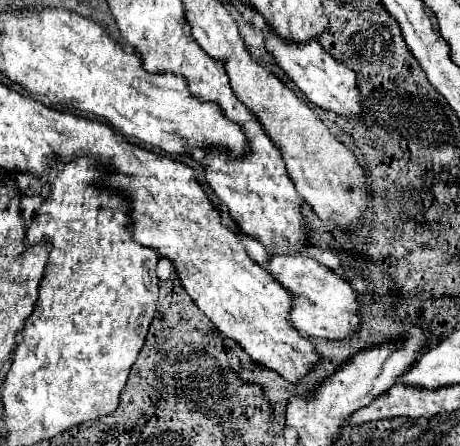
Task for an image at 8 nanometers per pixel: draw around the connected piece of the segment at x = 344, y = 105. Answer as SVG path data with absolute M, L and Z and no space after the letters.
M268 23L264 31L266 31L266 37L264 37L266 51L276 59L276 63L286 71L286 75L300 87L300 91L314 105L322 109L330 109L344 117L360 115L362 107L360 107L360 97L358 97L358 87L356 87L356 73L352 69L336 61L318 41L302 43L302 47L298 47L296 43L286 43L286 39L278 39L278 35L270 31Z

